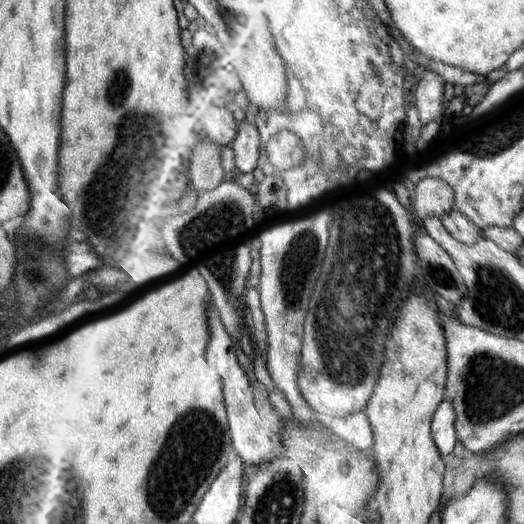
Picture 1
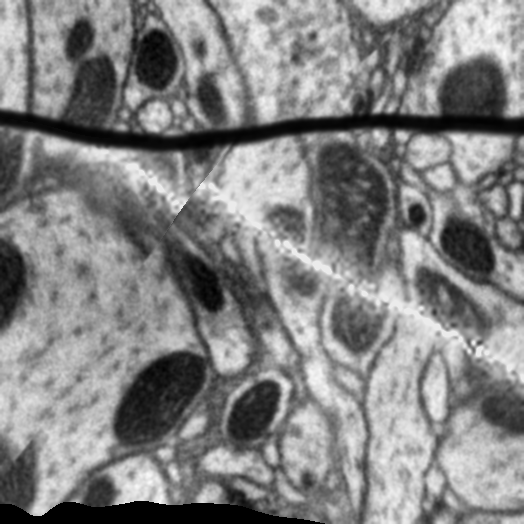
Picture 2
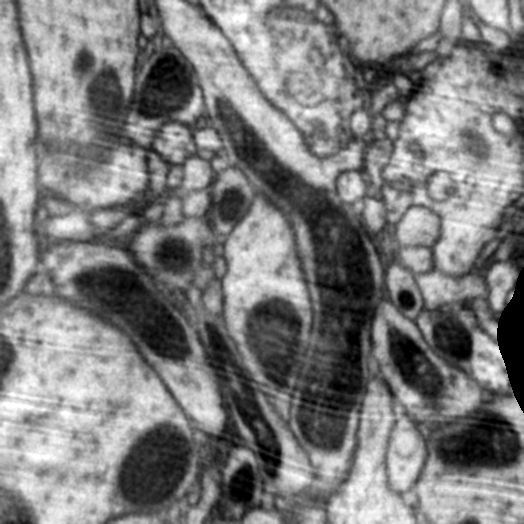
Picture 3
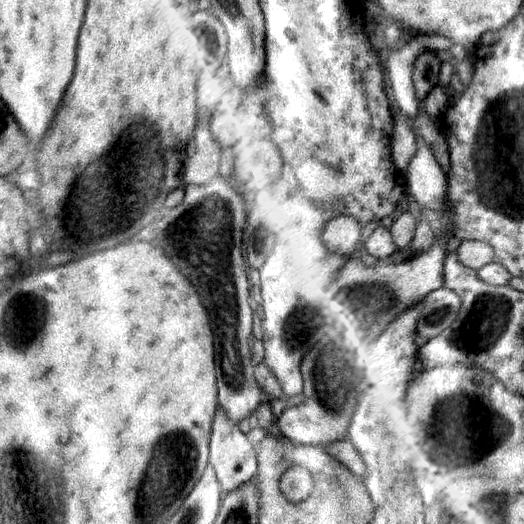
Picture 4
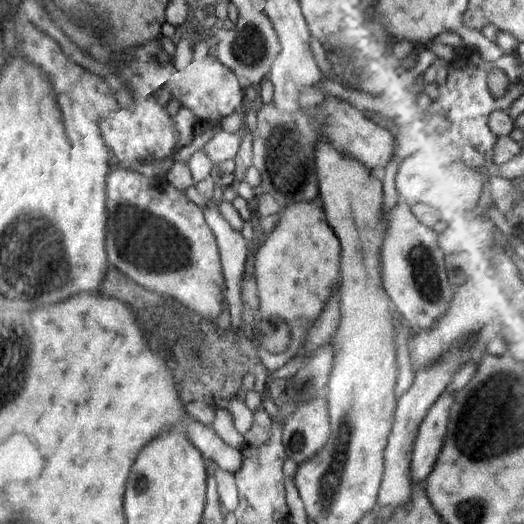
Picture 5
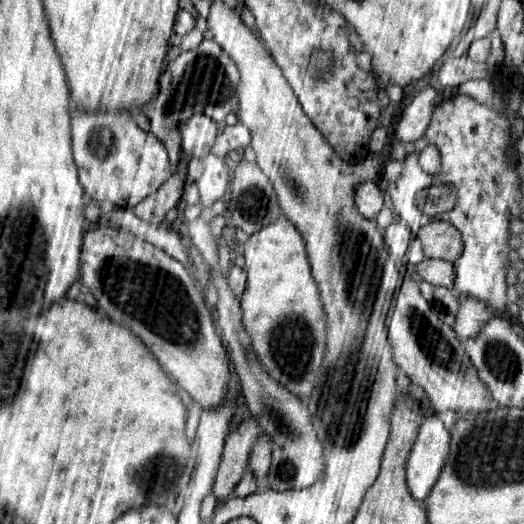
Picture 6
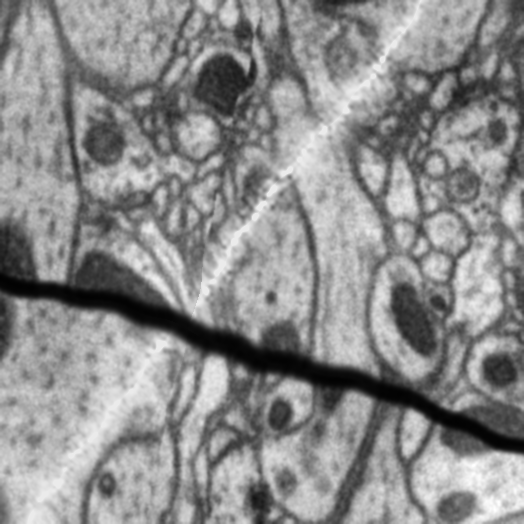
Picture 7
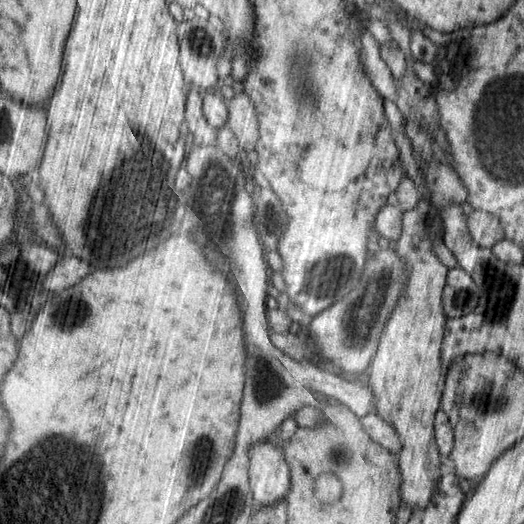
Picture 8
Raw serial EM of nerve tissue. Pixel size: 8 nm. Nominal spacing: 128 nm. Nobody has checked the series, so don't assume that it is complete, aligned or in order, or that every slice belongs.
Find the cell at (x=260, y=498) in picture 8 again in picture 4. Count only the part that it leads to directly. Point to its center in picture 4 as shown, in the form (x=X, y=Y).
(x=231, y=454)

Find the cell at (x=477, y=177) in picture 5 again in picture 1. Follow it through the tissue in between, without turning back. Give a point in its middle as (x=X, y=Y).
(x=434, y=196)

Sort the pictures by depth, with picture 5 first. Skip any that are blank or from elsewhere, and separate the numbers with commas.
5, 7, 6, 3, 2, 1, 4, 8

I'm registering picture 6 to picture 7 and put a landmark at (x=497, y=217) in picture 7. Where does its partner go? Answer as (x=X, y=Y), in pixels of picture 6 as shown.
(x=488, y=222)

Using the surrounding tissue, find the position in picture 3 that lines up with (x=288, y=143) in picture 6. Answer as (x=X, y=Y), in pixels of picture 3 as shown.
(x=267, y=136)

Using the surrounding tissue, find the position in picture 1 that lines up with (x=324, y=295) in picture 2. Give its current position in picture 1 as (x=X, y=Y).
(x=306, y=336)

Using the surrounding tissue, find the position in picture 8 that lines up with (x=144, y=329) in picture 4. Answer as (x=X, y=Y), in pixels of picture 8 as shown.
(x=174, y=334)

